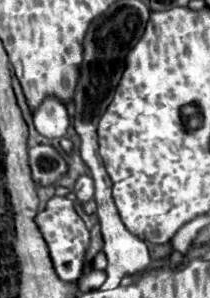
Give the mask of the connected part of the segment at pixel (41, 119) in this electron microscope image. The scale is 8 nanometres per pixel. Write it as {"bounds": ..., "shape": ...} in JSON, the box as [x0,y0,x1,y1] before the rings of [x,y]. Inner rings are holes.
{"bounds":[33,98,69,138],"shape":[[[45,98],[45,102],[33,114],[33,124],[41,136],[61,138],[69,128],[69,116],[57,98]]]}

